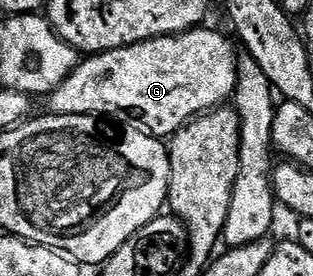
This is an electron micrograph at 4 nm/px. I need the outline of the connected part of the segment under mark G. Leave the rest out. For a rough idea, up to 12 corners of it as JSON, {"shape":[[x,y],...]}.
{"shape":[[209,26],[85,56],[56,115],[123,111],[173,137],[233,96]]}

